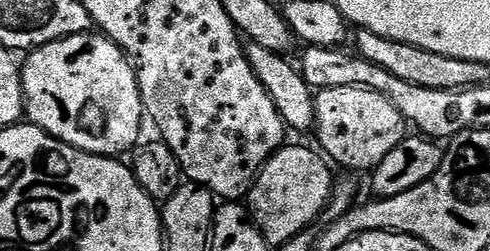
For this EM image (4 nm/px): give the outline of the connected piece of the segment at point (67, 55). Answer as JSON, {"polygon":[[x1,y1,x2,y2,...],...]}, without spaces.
{"polygon":[[100,32,73,34,70,38,36,47,26,58,29,59,21,66,21,83,25,93,25,112,32,125,88,154,125,156,138,145,142,137,143,107,137,71,134,63,111,39]]}

